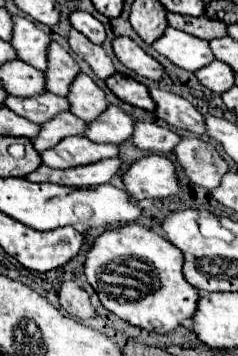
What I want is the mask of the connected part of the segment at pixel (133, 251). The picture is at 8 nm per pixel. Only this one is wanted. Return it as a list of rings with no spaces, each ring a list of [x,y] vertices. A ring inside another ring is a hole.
[[[138,223],[94,237],[84,259],[84,275],[108,311],[148,331],[168,333],[196,311],[198,293],[182,277],[182,253],[168,239]]]

